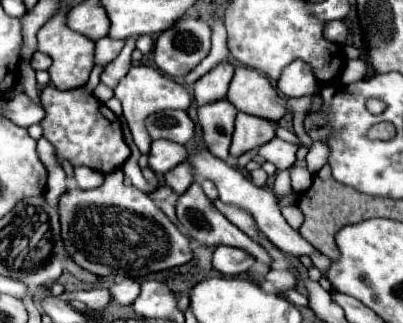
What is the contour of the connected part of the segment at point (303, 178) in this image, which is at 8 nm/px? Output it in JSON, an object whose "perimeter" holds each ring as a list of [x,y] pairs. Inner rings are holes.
{"perimeter":[[[291,168],[291,180],[293,180],[293,190],[303,194],[311,186],[311,174],[305,168]]]}

